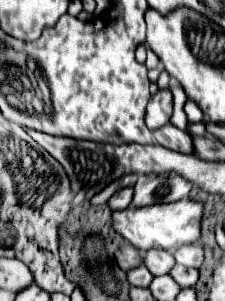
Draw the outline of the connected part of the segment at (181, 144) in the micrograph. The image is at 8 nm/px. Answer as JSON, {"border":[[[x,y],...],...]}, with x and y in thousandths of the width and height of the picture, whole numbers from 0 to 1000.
{"border":[[[760,409],[716,422],[680,449],[689,449],[689,468],[724,488],[751,488],[751,495],[796,502],[796,508],[858,508],[858,455],[831,435],[787,429]]]}

